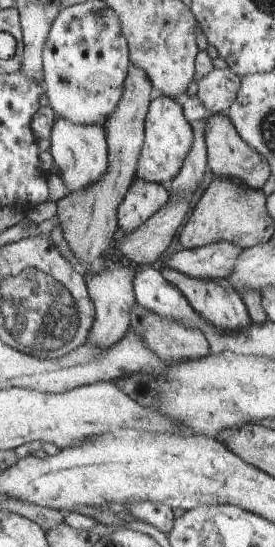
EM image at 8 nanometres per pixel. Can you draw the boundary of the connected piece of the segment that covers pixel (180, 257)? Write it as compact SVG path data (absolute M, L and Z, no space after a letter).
M221 241L199 249L183 249L164 265L195 279L225 279L233 273L243 251L235 243Z

